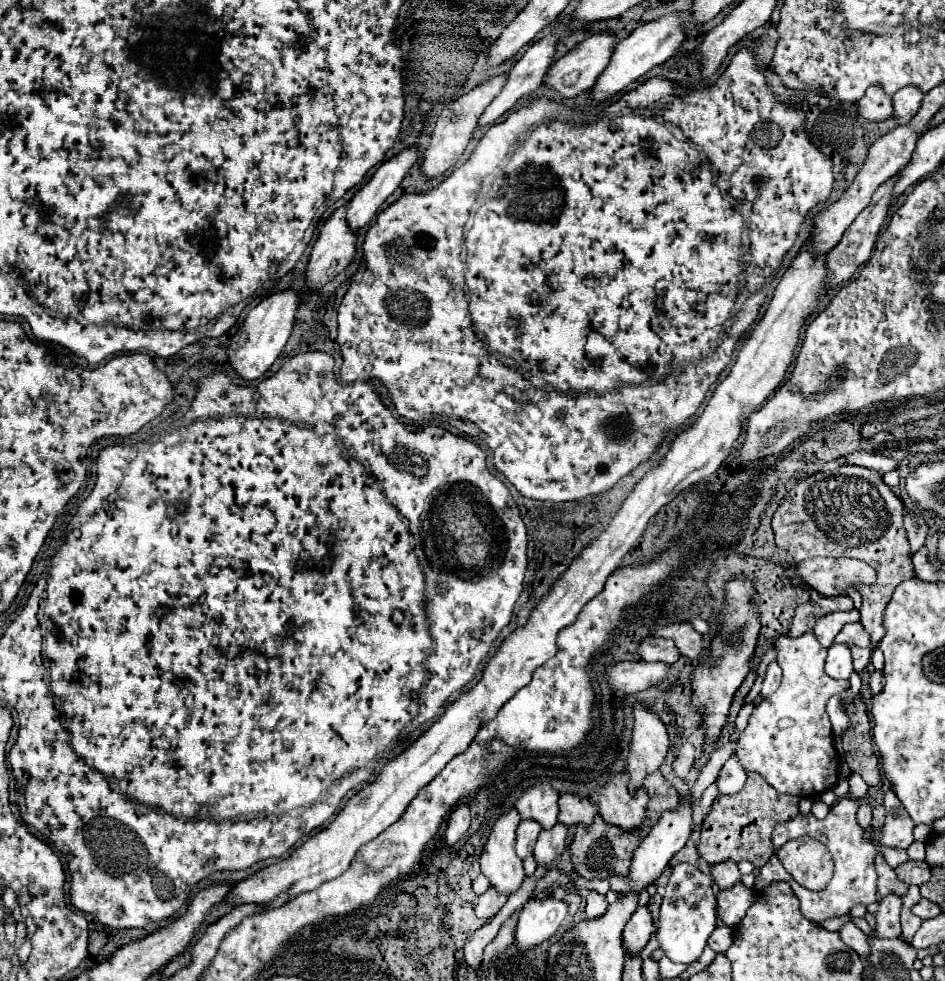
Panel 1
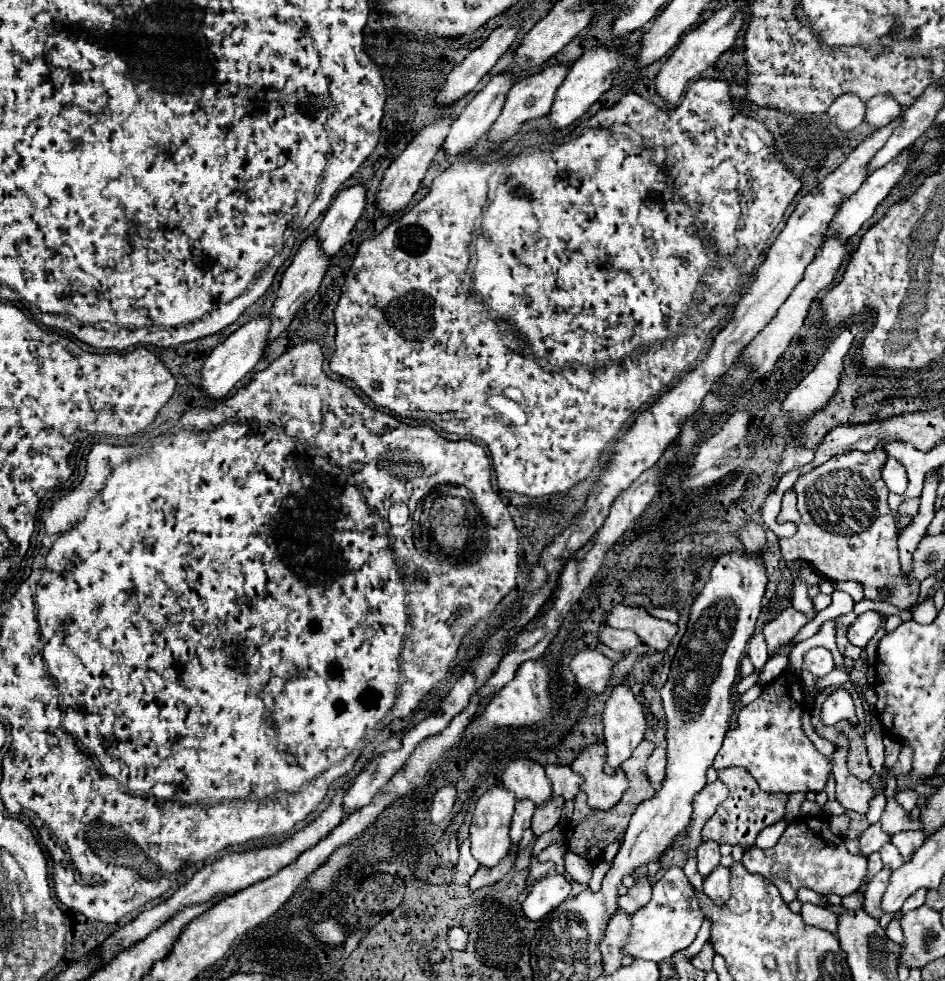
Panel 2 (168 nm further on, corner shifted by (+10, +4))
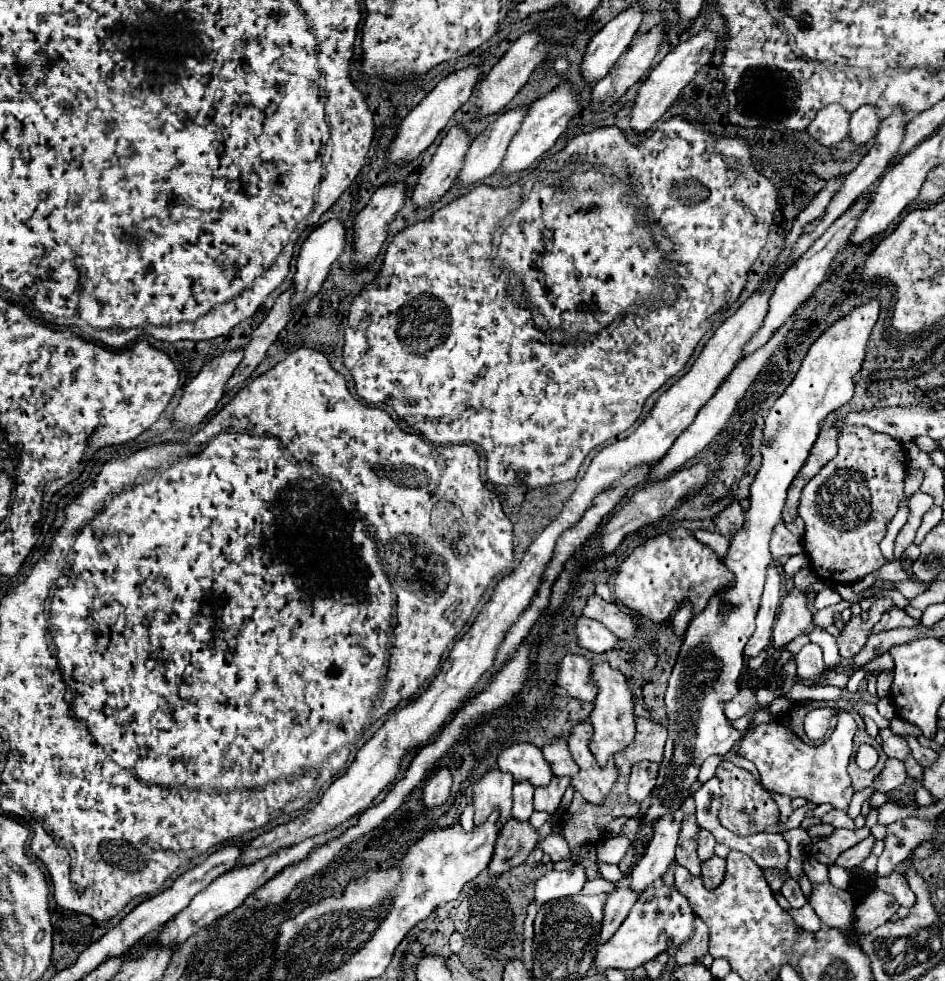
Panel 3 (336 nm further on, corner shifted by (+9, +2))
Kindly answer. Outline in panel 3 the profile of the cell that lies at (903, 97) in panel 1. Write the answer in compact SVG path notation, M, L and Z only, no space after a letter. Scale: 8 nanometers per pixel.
M871 104L861 106L859 110L855 110L851 114L851 122L849 122L849 138L855 144L867 144L869 140L875 138L875 132L879 130L879 114L877 108Z

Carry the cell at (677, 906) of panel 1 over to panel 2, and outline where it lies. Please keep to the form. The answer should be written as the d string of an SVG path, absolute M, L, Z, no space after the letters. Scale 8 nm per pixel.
M674 866L654 884L652 900L632 914L632 926L630 926L628 940L622 948L622 954L630 954L632 958L642 958L652 962L666 960L674 952L684 950L694 942L702 922L704 916L702 910L698 908L694 890L690 888L690 882L684 876L682 868Z

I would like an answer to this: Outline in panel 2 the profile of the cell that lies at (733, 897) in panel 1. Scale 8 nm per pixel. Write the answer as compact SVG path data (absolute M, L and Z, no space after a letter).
M716 866L704 878L704 892L714 904L724 904L730 898L730 870L724 866Z

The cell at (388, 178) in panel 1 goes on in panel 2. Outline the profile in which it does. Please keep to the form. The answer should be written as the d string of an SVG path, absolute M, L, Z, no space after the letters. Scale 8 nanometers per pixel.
M352 186L342 190L330 204L328 212L324 214L318 230L314 232L318 244L326 256L334 256L346 242L348 236L358 222L366 204L366 188Z

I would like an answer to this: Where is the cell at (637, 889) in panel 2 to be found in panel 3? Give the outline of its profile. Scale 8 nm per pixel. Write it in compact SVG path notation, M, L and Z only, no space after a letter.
M663 816L655 824L655 834L647 846L647 852L639 864L633 866L629 874L629 886L635 890L635 894L641 894L649 886L657 884L669 864L675 860L675 844L679 836L681 816Z

